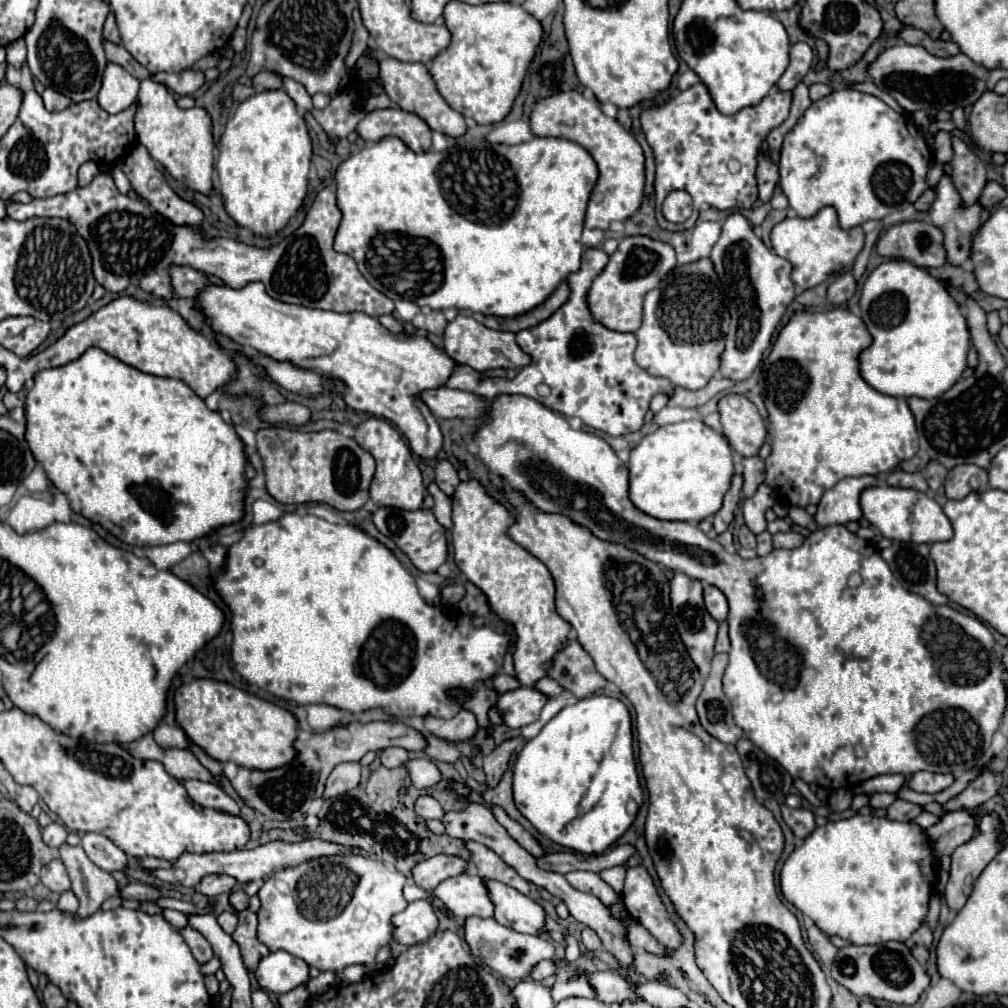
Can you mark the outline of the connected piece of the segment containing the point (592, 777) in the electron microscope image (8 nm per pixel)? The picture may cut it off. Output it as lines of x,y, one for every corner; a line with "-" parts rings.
595,694
563,708
535,738
525,742
517,756
513,770
513,794
517,810
537,828
539,834
547,836
559,846
581,854
605,852
633,824
639,809
637,802
643,800
631,736
629,710
617,698

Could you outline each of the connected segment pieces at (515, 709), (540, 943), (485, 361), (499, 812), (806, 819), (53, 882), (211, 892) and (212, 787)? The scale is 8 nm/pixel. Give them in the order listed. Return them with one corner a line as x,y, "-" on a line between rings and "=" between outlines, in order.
519,686
517,690
501,694
495,708
501,714
503,724
507,724
509,728
523,728
539,718
545,702
547,698
535,688
=
467,918
465,920
465,940
473,952
473,956
479,956
489,968
493,968
497,974
505,978
527,978
533,964
539,960
551,960
553,958
553,944
541,936
531,936
531,934
519,934
513,932
511,928
505,928
497,924
493,918
481,920
481,918
=
459,314
453,322
447,324
443,334
443,348
445,352
459,364
471,366
479,372
485,372
489,368
523,368
531,360
529,356
517,346
513,332
501,332
501,330
489,330
483,324
475,322
471,316
=
491,806
491,812
493,812
495,820
509,832
509,836
511,836
517,844
521,844
529,854
533,854
535,858
541,858
541,856
547,854
545,848
543,848
519,822
511,820
511,818
507,816
507,812
505,812
501,806
=
781,806
781,814
783,814
783,820
785,824
791,828
791,832
797,836
797,838
805,838
813,832
815,828
815,816
811,810
807,808
789,808
789,806
=
53,860
49,862
43,870
41,870
41,882
51,890
51,892
65,892
71,888
71,880
69,874
65,870
65,864
61,860
=
205,876
199,886
197,886
197,892
213,898
217,894
223,894
223,892
231,892
233,890
233,878
231,876
=
185,780
183,786
187,788
187,794
191,800
203,808
213,808
217,812
225,812
231,816
239,816
239,804
227,796
217,784
213,782
201,782
201,780

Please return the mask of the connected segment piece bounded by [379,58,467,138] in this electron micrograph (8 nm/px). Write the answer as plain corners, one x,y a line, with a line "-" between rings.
381,58
379,60
379,80
383,84
383,90
385,94
401,108
401,110
407,110
407,112
413,112
417,114
421,120
427,122
427,126
431,130
437,130
437,132
443,132
447,136
463,136
467,126
465,126
465,120
459,112
455,112
443,98
441,94
435,90
435,82
433,78
429,76
425,64
419,64
419,62
401,62
401,60
395,60
395,58

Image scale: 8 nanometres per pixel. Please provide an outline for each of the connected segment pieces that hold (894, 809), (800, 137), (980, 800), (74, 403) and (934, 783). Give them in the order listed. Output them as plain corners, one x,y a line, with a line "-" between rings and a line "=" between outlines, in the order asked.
895,800
889,808
887,808
887,818
889,820
899,820
899,822
911,822
923,808
905,800
=
837,90
813,102
793,130
785,136
779,158
779,186
789,206
801,218
815,216
821,208
833,206
839,214
839,226
849,230
867,220
881,220
887,214
905,210
927,190
927,166
931,150
907,114
895,112
883,100
857,90
=
987,770
983,772
977,780
973,780
963,794
951,798
947,804
943,804
941,808
945,812
955,812
955,810
971,810
971,808
977,808
981,804
985,804
987,800
991,800
999,788
1003,784
1003,774
1001,772
993,772
993,770
=
89,348
83,356
77,360
59,366
41,370
35,374
35,386
27,392
25,402
25,418
27,418
27,430
25,440
35,456
35,460
45,468
49,480
55,484
57,490
61,490
69,502
75,514
81,514
83,518
101,524
105,530
109,530
113,536
117,536
121,542
131,546
163,546
171,542
191,542
195,538
201,538
209,532
213,532
219,526
233,524
241,520
243,516
243,488
245,488
245,452
243,442
237,436
235,428
231,424
225,424
219,412
211,412
205,402
181,380
175,378
159,378
151,374
143,374
121,360
109,356
101,348
=
915,772
913,776
907,778
905,786
915,790
915,792
925,792
925,794
937,794
953,784
953,776
945,774
933,774
933,772

